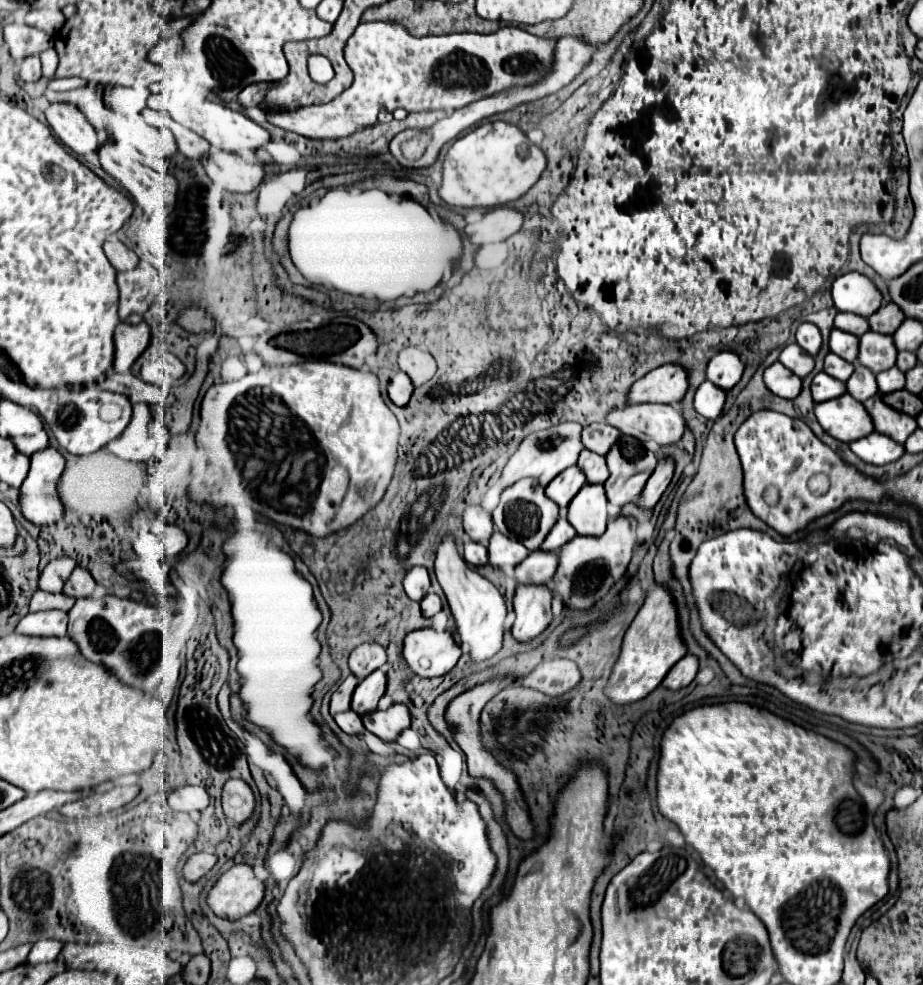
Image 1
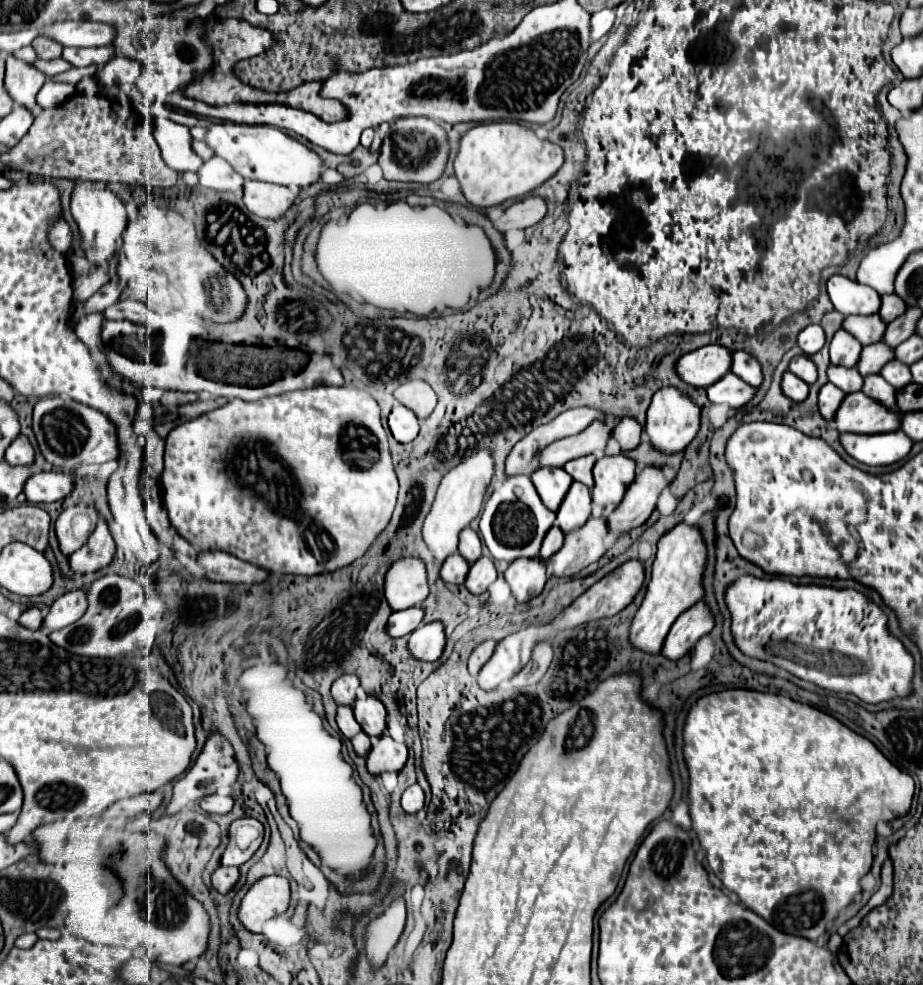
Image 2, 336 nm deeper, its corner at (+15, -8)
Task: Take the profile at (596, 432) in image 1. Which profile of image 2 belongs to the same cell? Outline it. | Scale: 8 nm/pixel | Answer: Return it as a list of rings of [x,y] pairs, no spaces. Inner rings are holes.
[[[625,417],[625,419],[619,419],[615,423],[615,429],[613,429],[613,439],[621,445],[621,449],[629,451],[629,449],[635,449],[639,443],[641,443],[641,425],[631,419],[631,417]]]

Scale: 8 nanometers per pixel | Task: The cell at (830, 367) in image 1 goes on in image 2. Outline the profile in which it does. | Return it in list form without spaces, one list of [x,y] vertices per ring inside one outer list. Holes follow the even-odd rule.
[[[829,365],[827,369],[827,377],[833,385],[837,385],[843,393],[855,393],[861,391],[863,387],[863,377],[857,373],[857,369],[847,369],[847,367],[835,367]]]

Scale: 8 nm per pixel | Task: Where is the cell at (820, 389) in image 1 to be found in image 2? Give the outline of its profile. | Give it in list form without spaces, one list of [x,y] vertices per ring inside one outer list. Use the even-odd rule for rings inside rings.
[[[833,383],[823,385],[821,391],[819,391],[819,413],[827,421],[831,421],[833,419],[833,413],[839,409],[843,397],[845,397],[845,393],[841,389],[837,389]]]

